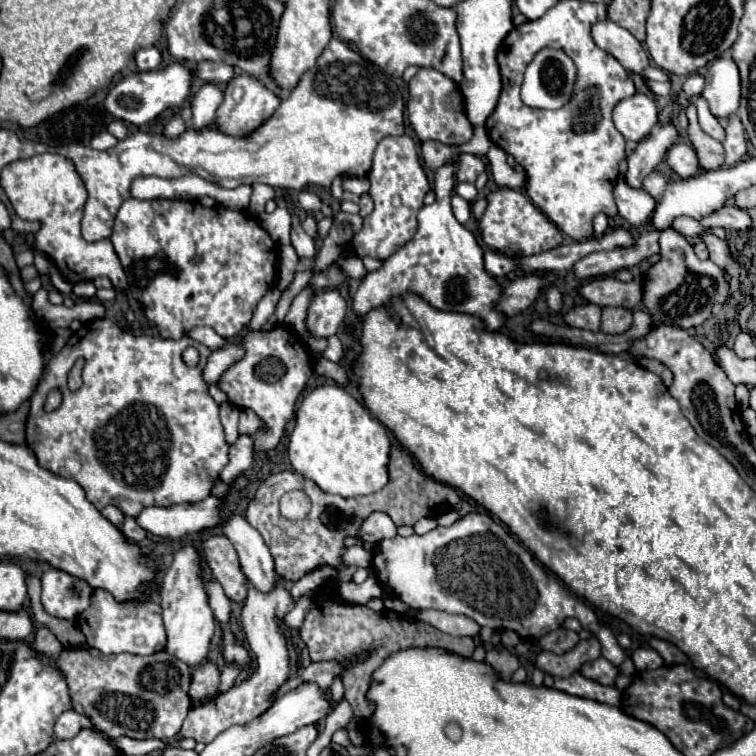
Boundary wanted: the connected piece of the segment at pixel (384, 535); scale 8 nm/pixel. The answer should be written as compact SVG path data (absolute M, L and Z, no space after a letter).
M371 513L371 517L361 525L361 535L377 535L377 539L393 539L397 537L397 527L387 517L387 513Z

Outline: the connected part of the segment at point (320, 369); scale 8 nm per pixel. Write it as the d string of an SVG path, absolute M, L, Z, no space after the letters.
M325 358L318 360L315 366L315 371L320 376L335 379L339 385L345 385L347 379L349 379L349 371L347 371L342 364L333 363Z

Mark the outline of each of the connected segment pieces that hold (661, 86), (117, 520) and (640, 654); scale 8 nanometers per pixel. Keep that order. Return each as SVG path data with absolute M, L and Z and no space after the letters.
M648 80L646 82L647 88L656 96L671 96L673 93L670 81L657 83L657 81Z
M107 505L107 507L103 507L101 509L101 513L103 513L103 517L107 517L113 525L117 525L117 527L121 527L121 523L123 523L123 511L119 509L119 507L115 507L115 505Z
M635 649L631 653L631 659L635 663L635 671L647 671L647 669L657 669L663 665L663 659L659 657L659 653L655 653L653 649Z

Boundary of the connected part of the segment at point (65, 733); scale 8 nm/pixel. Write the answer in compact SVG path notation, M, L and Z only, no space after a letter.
M67 711L55 723L55 739L71 739L85 727L91 727L91 721L87 717L77 711Z

